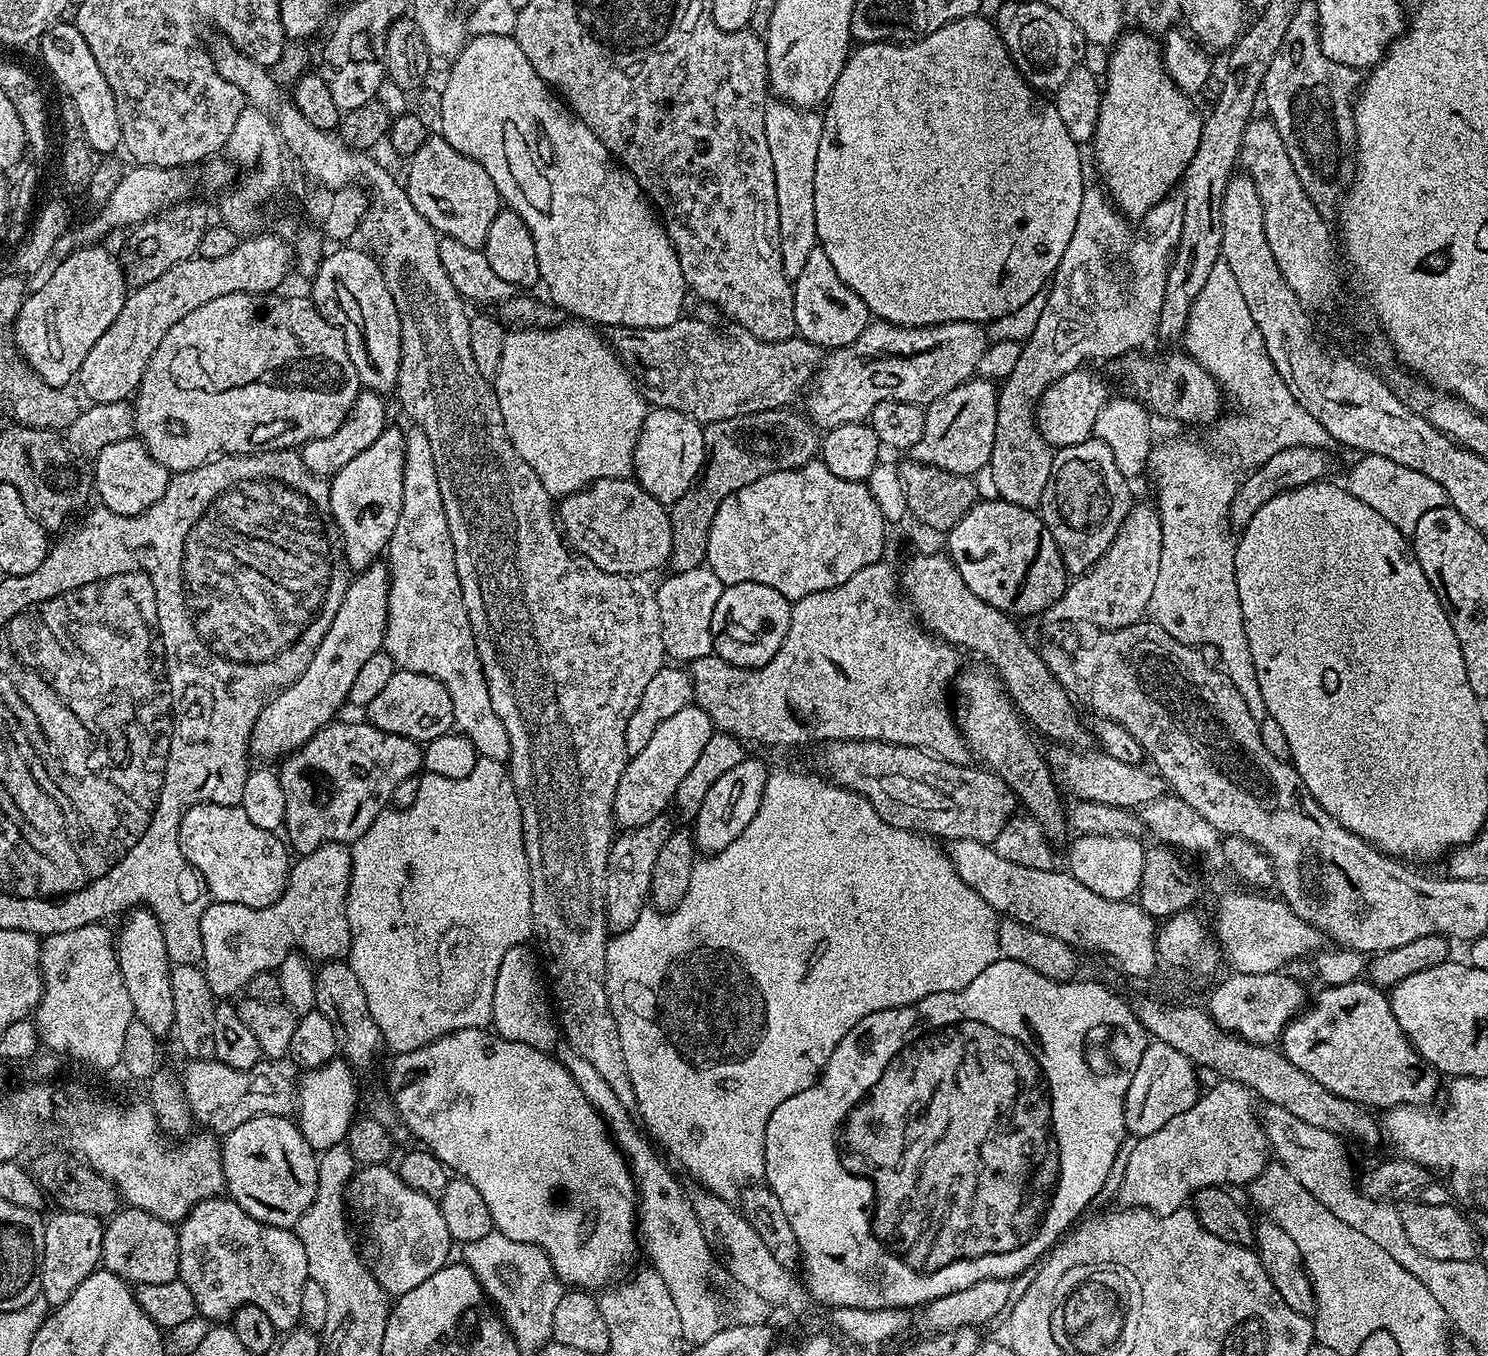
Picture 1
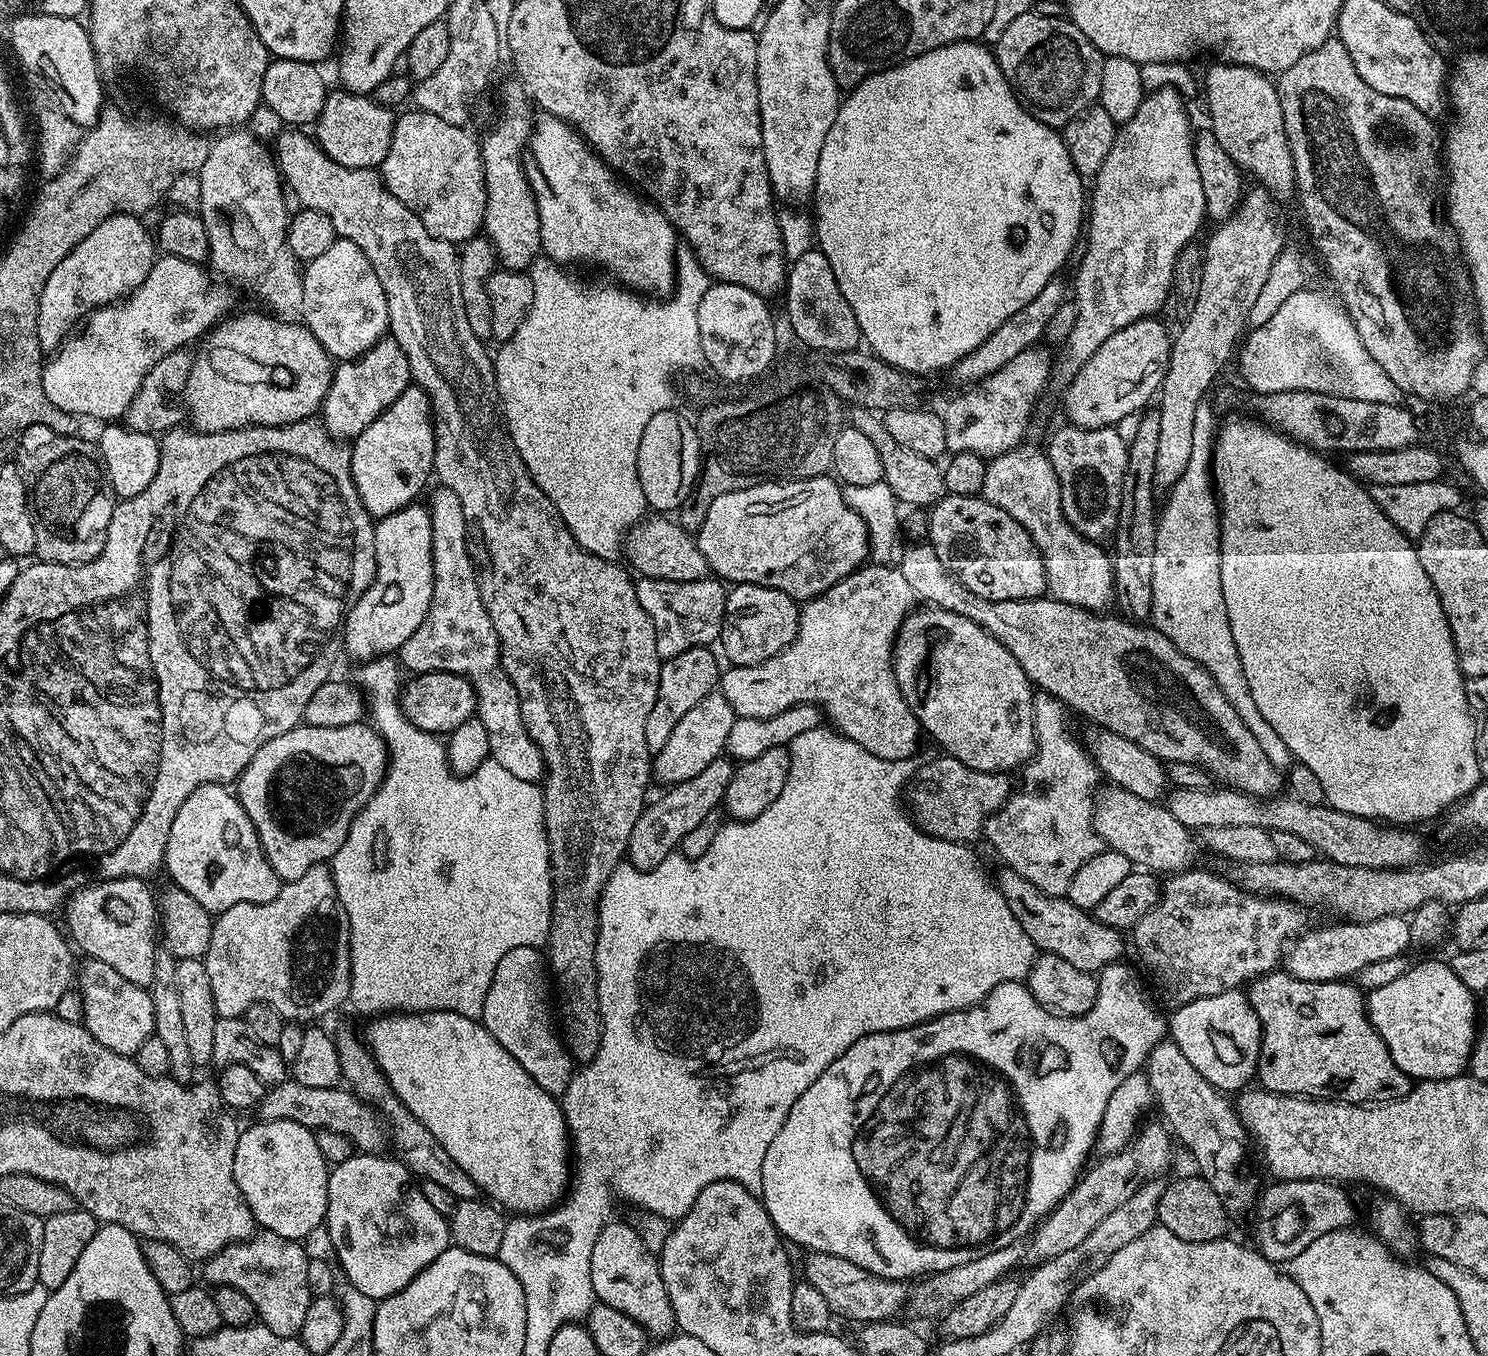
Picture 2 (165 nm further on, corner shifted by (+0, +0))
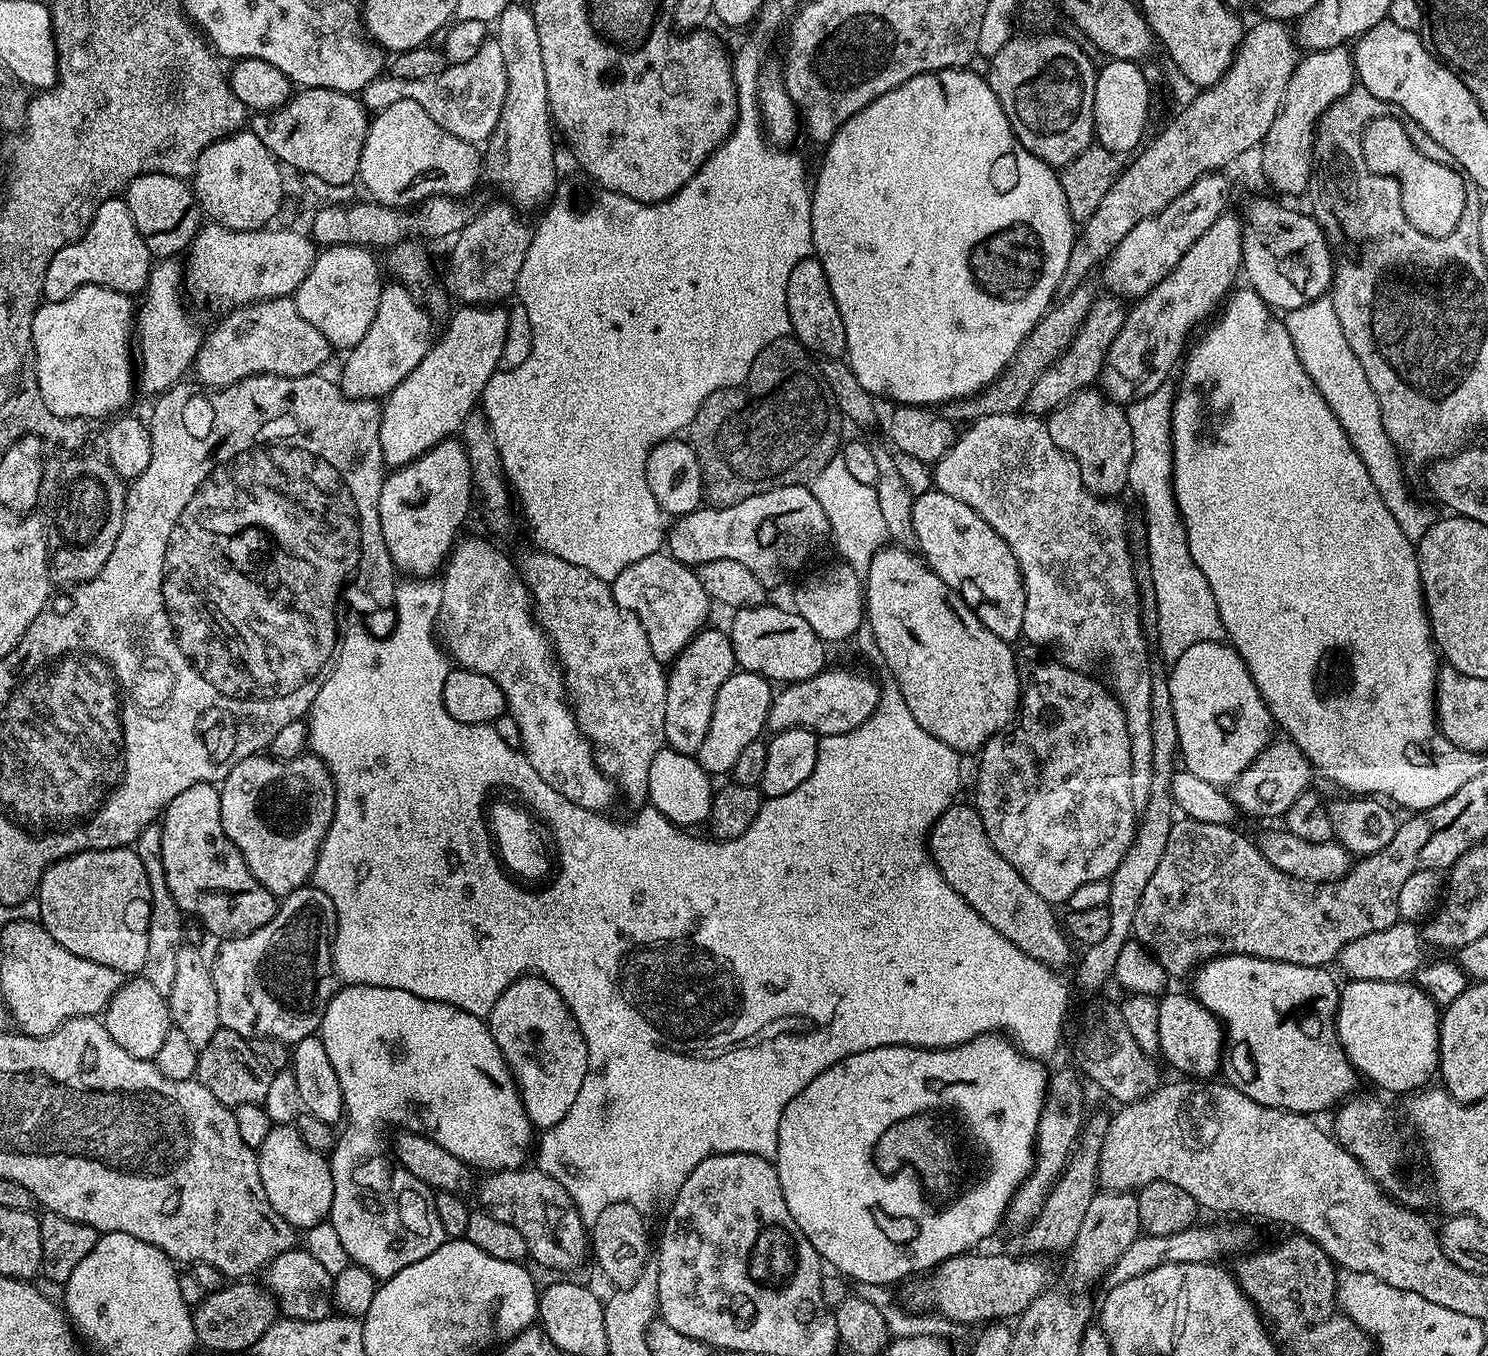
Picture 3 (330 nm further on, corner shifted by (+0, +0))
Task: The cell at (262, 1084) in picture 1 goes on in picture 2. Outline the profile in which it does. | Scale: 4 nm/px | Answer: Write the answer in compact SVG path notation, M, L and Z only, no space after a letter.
M289 1078L265 1091L264 1100L258 1105L259 1112L260 1120L289 1120L313 1130L334 1130L334 1134L346 1134L353 1149L360 1154L384 1154L390 1148L390 1133L384 1117L344 1086L302 1086L302 1082Z

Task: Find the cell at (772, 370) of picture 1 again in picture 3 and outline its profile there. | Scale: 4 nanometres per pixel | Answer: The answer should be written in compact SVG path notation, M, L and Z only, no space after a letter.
M1081 286L1067 293L1063 299L1061 304L1059 301L1049 308L1048 313L1034 326L1034 330L1026 334L1022 346L1018 346L1014 358L1005 366L997 380L987 384L981 392L964 400L953 400L947 405L946 415L949 420L971 422L990 414L1017 414L1027 405L1030 390L1034 390L1034 382L1038 382L1041 374L1068 349L1070 342L1076 337L1080 323L1092 308L1094 292L1088 286Z

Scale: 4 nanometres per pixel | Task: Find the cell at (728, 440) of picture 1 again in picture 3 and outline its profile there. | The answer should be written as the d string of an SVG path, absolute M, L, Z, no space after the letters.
M786 334L781 340L770 342L770 346L766 346L766 350L762 350L762 354L758 354L758 358L754 358L754 366L750 366L750 374L737 388L720 388L714 394L710 394L710 398L706 398L706 402L702 402L698 414L694 414L692 423L686 429L686 440L691 444L694 454L698 458L698 466L704 483L704 500L711 507L729 508L746 498L754 498L758 494L769 492L775 488L785 488L795 484L807 485L815 479L819 472L826 470L826 466L832 461L833 456L837 455L842 444L842 439L840 440L842 413L837 408L835 400L832 399L817 365L815 363L812 365L808 359L810 356L804 345L791 335Z

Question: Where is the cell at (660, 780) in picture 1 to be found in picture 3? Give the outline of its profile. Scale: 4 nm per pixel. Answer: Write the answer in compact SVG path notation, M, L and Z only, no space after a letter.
M737 670L730 678L726 678L726 682L722 682L722 690L718 690L718 698L714 698L714 714L710 718L710 730L706 730L706 739L695 755L696 761L707 770L709 776L719 778L723 772L724 775L731 773L734 762L738 762L738 758L742 755L742 750L746 750L750 742L761 739L760 731L765 731L773 695L774 688L770 681L753 672Z

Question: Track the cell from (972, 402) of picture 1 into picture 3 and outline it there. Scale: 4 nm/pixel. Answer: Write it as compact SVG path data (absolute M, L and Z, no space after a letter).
M1111 294L1097 295L1092 301L1092 308L1080 323L1076 337L1070 342L1068 349L1051 364L1034 382L1034 390L1030 390L1026 408L1032 414L1051 414L1055 408L1062 406L1076 392L1091 388L1099 381L1100 372L1104 368L1104 356L1110 350L1114 338L1122 330L1126 315L1126 304L1119 296Z

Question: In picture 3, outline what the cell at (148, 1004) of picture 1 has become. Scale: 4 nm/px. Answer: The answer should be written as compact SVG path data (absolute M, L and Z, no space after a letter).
M135 847L78 852L64 860L54 861L41 876L39 898L39 923L43 924L50 938L58 942L58 946L66 946L70 954L98 962L98 966L110 966L110 970L118 970L121 974L143 973L152 899L146 866L142 866L142 858L138 858Z

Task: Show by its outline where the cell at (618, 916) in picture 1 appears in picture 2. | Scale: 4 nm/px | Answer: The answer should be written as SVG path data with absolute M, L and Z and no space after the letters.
M721 758L714 761L702 774L686 778L686 782L673 784L661 800L649 803L642 810L634 830L630 830L630 842L626 853L627 863L632 864L639 872L649 872L658 866L667 856L677 851L680 840L694 826L699 826L706 819L706 814L717 811L724 803L724 795L736 774L737 765L731 759Z

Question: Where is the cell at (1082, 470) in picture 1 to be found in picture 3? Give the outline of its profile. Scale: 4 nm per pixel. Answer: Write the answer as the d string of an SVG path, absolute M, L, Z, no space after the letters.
M1095 387L1084 388L1071 396L1065 404L1055 408L1047 417L1046 423L1050 438L1054 438L1054 446L1058 446L1066 455L1074 458L1074 462L1082 474L1082 482L1093 494L1105 498L1116 498L1119 497L1120 491L1128 488L1130 458L1134 458L1134 434L1130 434L1127 411L1116 401Z

